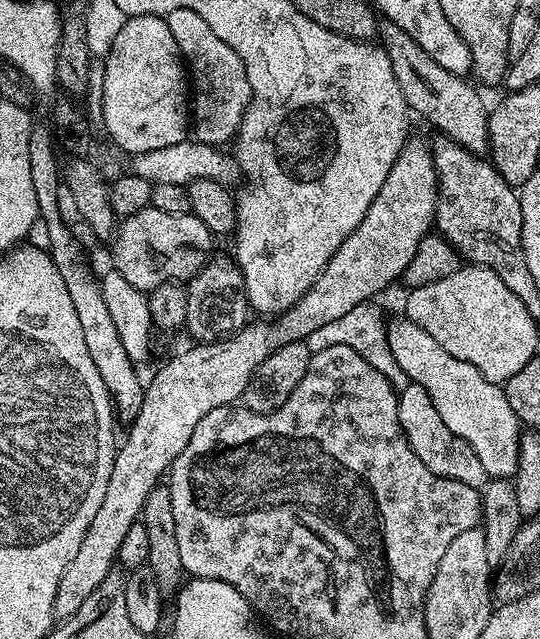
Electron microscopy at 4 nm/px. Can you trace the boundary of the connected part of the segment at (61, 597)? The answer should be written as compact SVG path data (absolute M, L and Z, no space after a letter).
M410 137L399 152L395 164L391 164L391 172L387 172L387 180L383 180L383 188L379 188L375 200L371 200L371 208L367 208L367 216L359 220L359 228L355 228L355 232L351 232L351 236L347 236L347 240L339 244L335 256L331 256L329 263L321 270L315 284L311 284L309 291L290 310L278 315L271 326L267 326L263 323L266 321L261 320L261 323L255 326L246 324L236 334L216 342L190 345L190 350L175 355L170 362L165 362L158 368L153 383L149 382L144 387L142 407L128 427L129 435L118 445L115 464L111 468L111 480L107 480L107 493L103 495L103 504L99 504L99 509L95 511L87 532L83 532L79 552L75 552L71 564L63 568L63 577L57 585L55 614L58 619L64 620L79 612L83 600L87 600L87 596L91 596L91 592L95 592L95 588L99 588L99 584L103 584L103 580L107 580L107 576L114 573L117 553L119 547L123 545L123 539L127 537L127 528L131 528L139 521L141 509L151 488L159 485L166 477L173 461L179 456L179 452L187 448L187 440L190 439L195 424L199 424L199 420L203 420L207 412L232 407L236 403L233 401L236 398L238 401L244 395L247 384L253 378L255 368L263 364L263 360L267 360L271 352L275 352L283 344L306 341L306 338L323 324L346 315L356 305L375 299L373 297L383 293L397 277L400 279L411 264L421 241L430 237L436 216L437 169L433 163L433 152L428 141L420 142L419 139Z

